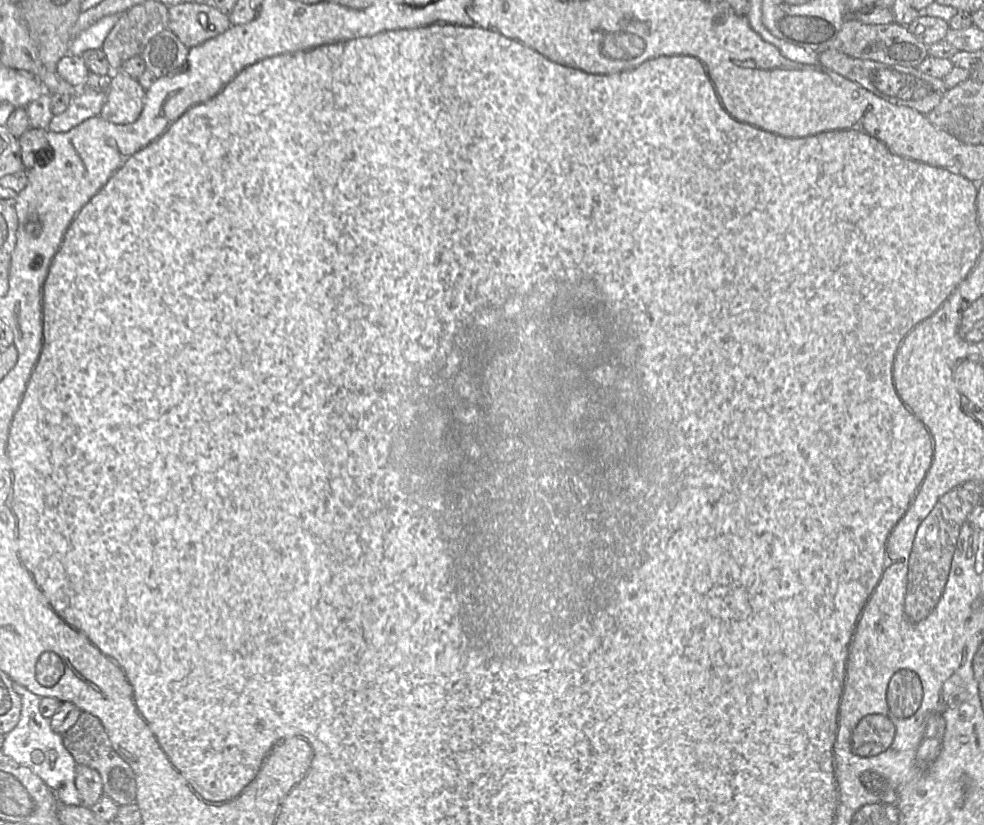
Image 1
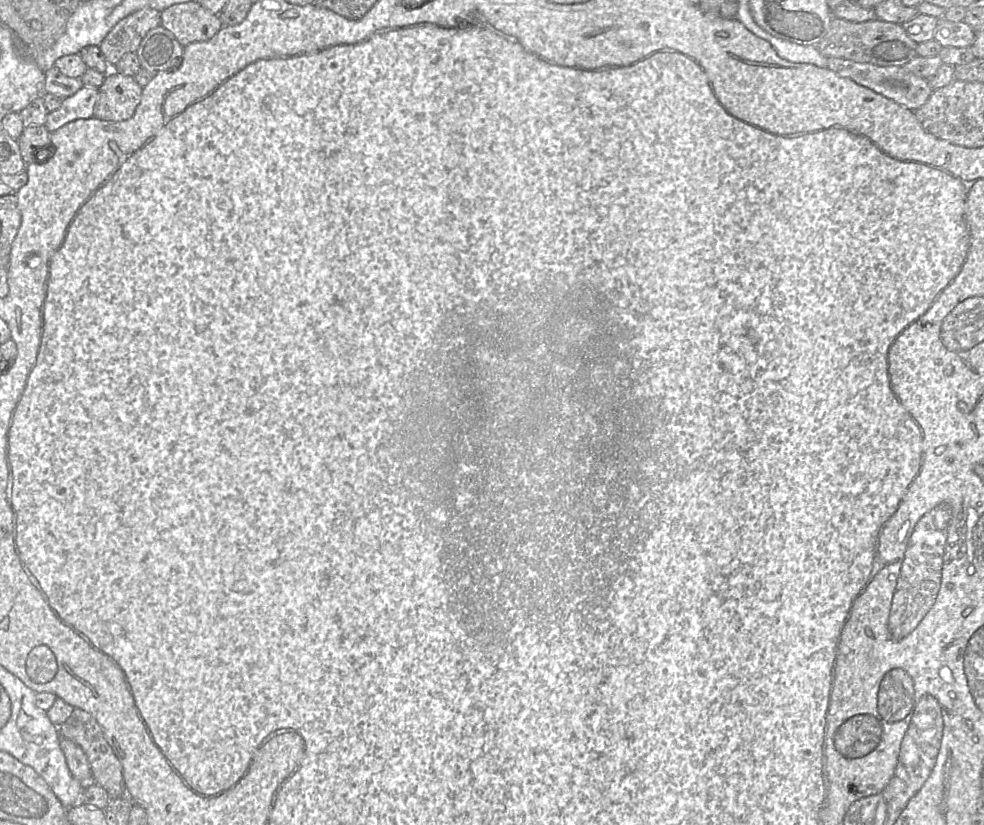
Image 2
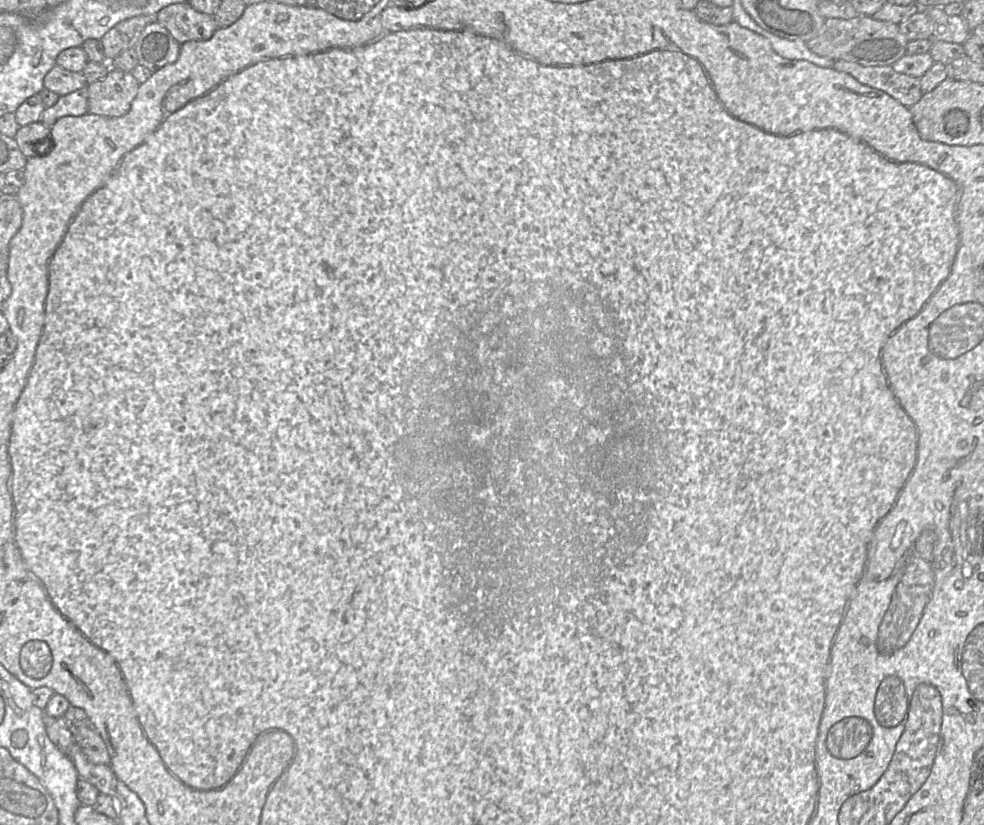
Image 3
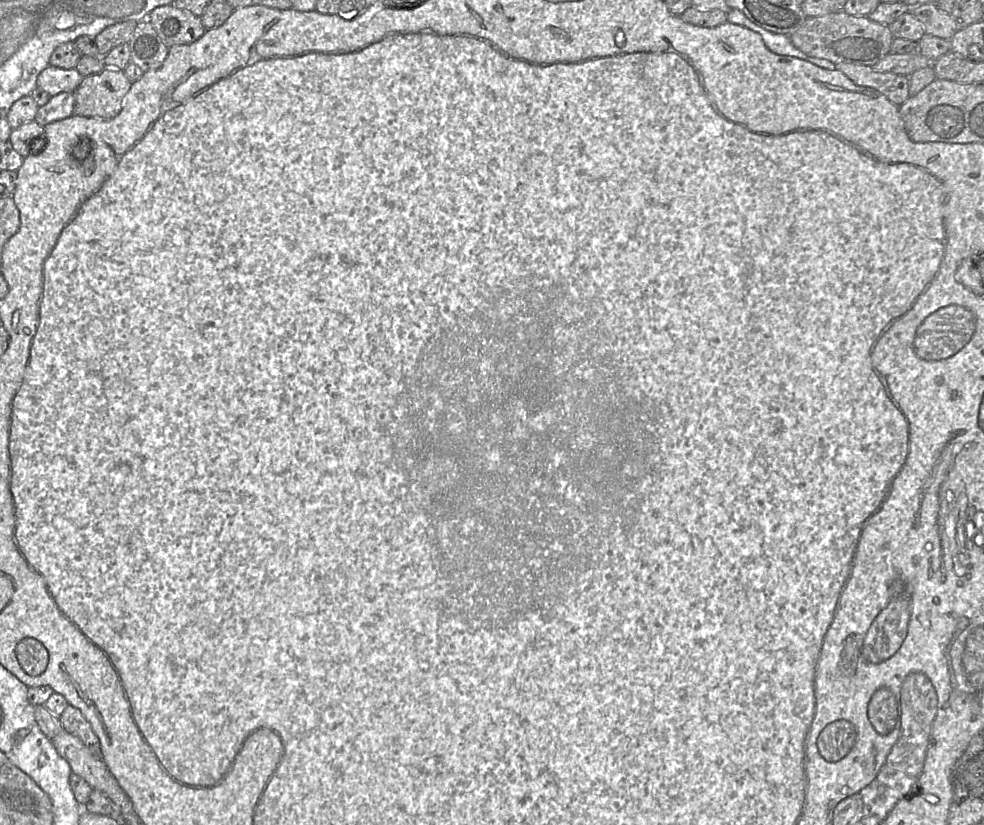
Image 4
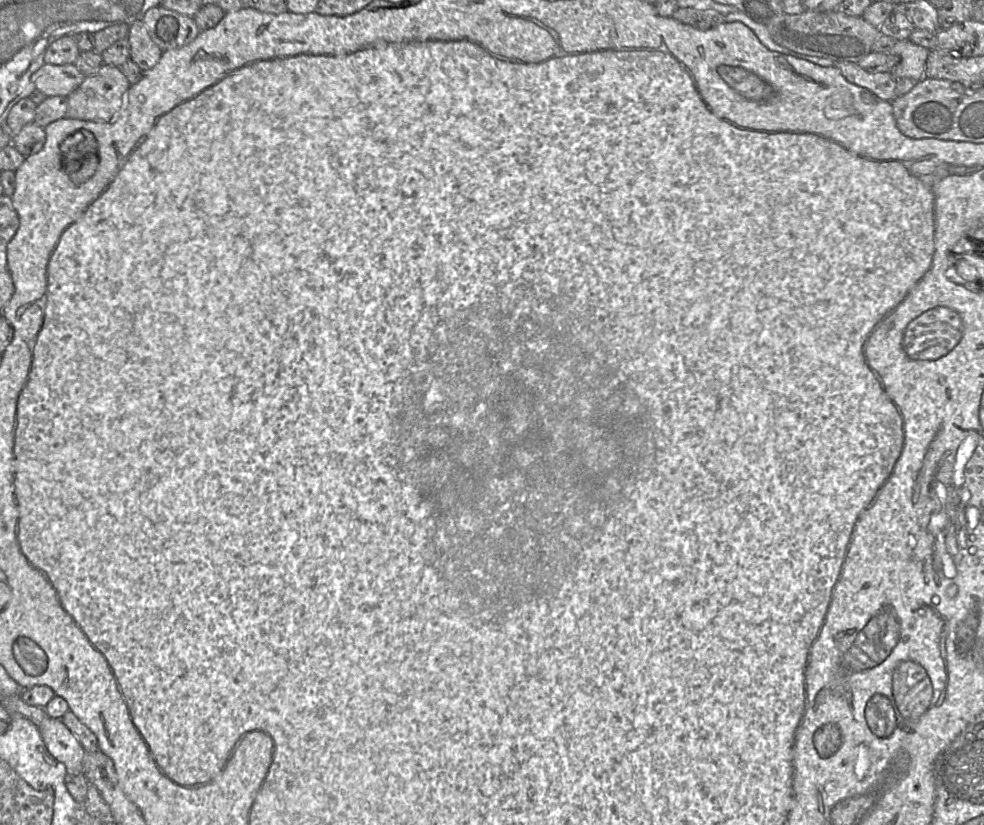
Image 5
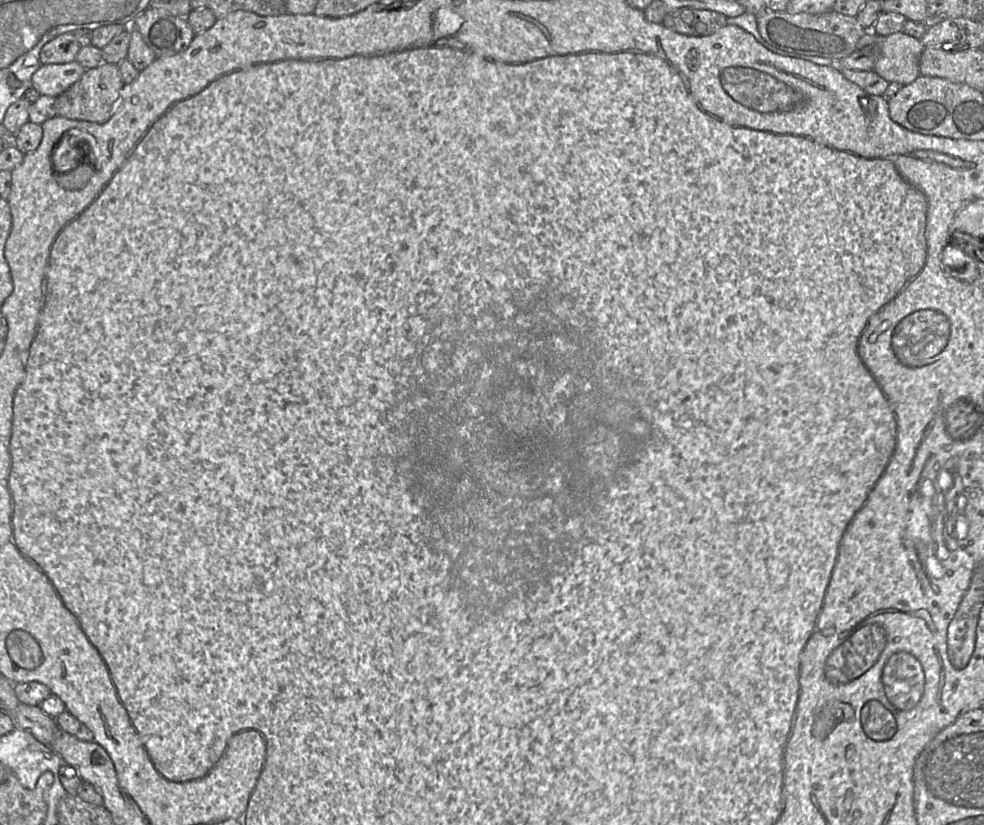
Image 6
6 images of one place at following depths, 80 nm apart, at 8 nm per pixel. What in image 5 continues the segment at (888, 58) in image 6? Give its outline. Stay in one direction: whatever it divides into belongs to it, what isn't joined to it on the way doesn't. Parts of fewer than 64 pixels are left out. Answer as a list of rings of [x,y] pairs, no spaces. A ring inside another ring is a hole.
[[[909,39],[897,40],[891,54],[900,59],[890,72],[896,79],[910,78],[920,81],[925,78],[928,49],[912,43]]]

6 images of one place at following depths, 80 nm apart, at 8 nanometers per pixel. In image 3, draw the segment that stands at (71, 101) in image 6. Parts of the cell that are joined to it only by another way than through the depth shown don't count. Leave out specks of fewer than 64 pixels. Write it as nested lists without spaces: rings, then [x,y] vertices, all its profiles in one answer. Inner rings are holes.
[[[109,67],[104,78],[87,85],[88,113],[109,118],[125,115],[139,85],[131,72]]]

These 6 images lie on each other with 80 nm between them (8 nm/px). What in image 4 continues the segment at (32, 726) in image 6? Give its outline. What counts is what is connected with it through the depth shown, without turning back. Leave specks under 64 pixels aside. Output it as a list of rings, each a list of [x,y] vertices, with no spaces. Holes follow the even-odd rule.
[[[62,730],[51,739],[51,742],[58,754],[69,763],[72,772],[85,779],[93,789],[105,793],[108,789],[116,788],[116,785],[119,784],[101,757],[94,755],[77,736]]]

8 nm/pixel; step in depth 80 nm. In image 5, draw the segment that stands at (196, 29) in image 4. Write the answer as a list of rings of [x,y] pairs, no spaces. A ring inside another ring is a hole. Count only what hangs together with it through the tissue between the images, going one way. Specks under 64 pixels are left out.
[[[160,5],[148,9],[142,21],[153,42],[163,52],[189,44],[200,33],[193,17]]]

